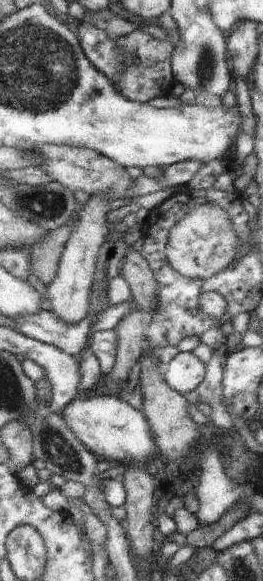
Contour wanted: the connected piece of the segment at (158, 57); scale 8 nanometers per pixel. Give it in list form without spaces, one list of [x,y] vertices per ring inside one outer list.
[[[74,22],[73,26],[81,48],[87,60],[103,73],[113,84],[116,91],[127,100],[148,103],[154,98],[169,97],[176,85],[171,66],[174,47],[168,36],[160,41],[142,30],[135,30],[129,35],[113,37],[112,34],[87,25]]]

